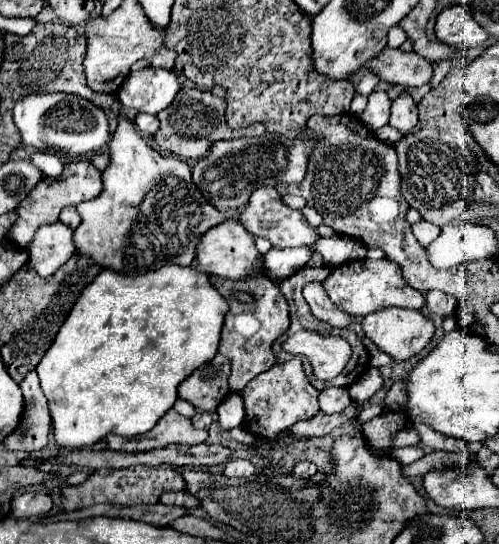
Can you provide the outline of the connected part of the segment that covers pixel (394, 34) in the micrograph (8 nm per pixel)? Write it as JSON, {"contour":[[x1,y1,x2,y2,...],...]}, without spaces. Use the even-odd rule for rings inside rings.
{"contour":[[398,25,388,31,388,47,400,47,404,41,406,41,406,35]]}

